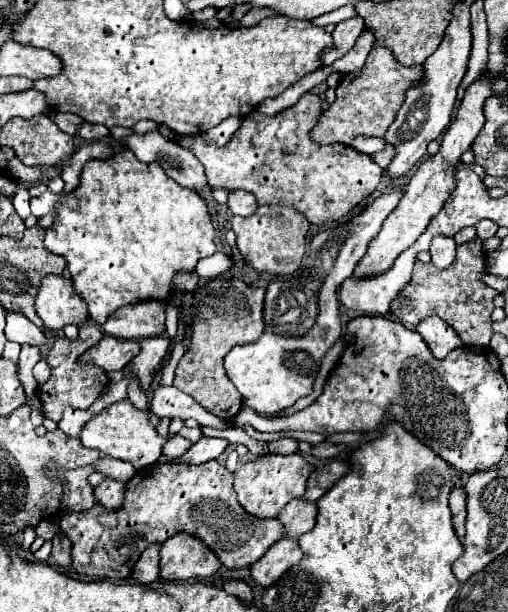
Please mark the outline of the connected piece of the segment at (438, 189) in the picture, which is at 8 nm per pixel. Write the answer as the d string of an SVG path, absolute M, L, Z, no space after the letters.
M476 80L476 84L470 84L466 88L466 96L458 106L452 124L446 128L446 132L442 136L440 150L434 156L424 158L420 162L420 166L416 168L414 176L410 178L410 182L404 188L406 194L400 200L400 204L396 206L396 212L392 212L386 218L380 234L372 240L372 244L368 246L368 252L356 266L356 270L354 270L356 278L374 276L374 274L382 274L384 270L388 270L392 266L392 262L398 258L398 254L402 254L404 248L410 248L418 240L418 236L424 232L428 222L440 212L440 208L444 206L444 200L448 200L452 188L456 186L456 168L460 164L460 156L470 150L478 132L484 126L482 106L484 106L486 98L490 98L490 96L492 96L492 92L488 92L488 84L484 84L484 80Z

